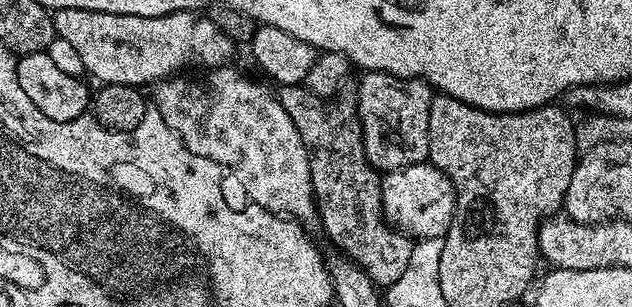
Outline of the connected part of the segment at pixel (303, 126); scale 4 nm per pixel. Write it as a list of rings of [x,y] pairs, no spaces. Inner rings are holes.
[[[288,84],[276,92],[278,101],[288,110],[288,118],[296,126],[300,138],[310,155],[314,199],[318,205],[318,220],[326,231],[326,236],[356,265],[366,272],[371,282],[377,286],[394,284],[408,270],[408,262],[414,253],[415,241],[391,228],[382,214],[382,176],[372,167],[362,141],[362,123],[358,117],[358,105],[353,95],[339,94],[333,98],[323,98],[312,94],[302,84]]]

